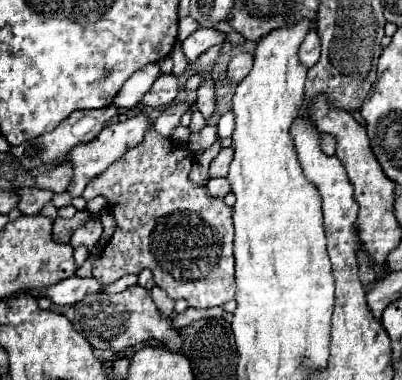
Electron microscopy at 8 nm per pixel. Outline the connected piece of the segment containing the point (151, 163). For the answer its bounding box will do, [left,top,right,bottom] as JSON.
[82,128,236,308]

